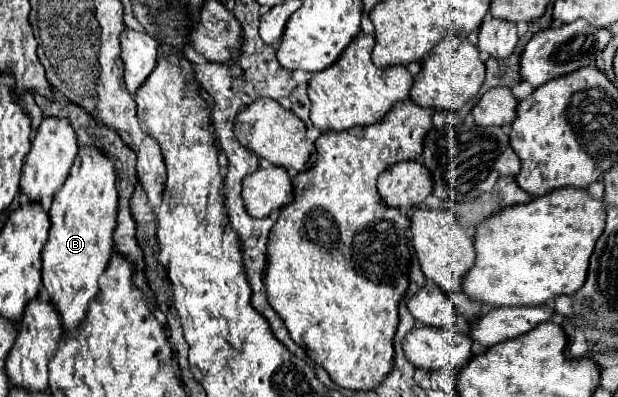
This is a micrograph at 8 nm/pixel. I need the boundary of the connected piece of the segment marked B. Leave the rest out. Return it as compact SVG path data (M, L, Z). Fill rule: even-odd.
M94 145L78 147L70 173L48 211L52 227L42 251L42 283L62 317L64 331L82 323L90 297L98 293L98 277L104 273L114 249L116 207L116 173L110 157Z

